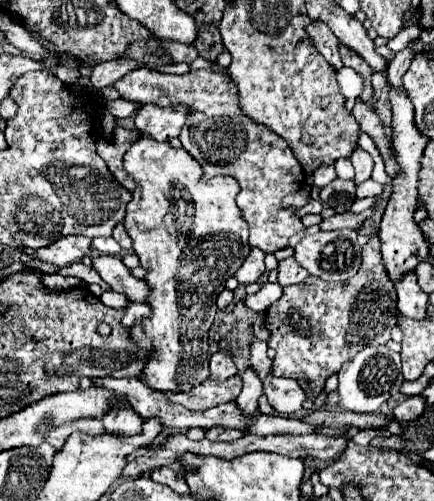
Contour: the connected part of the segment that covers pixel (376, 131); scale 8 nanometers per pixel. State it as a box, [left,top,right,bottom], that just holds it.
[352,101,400,177]

